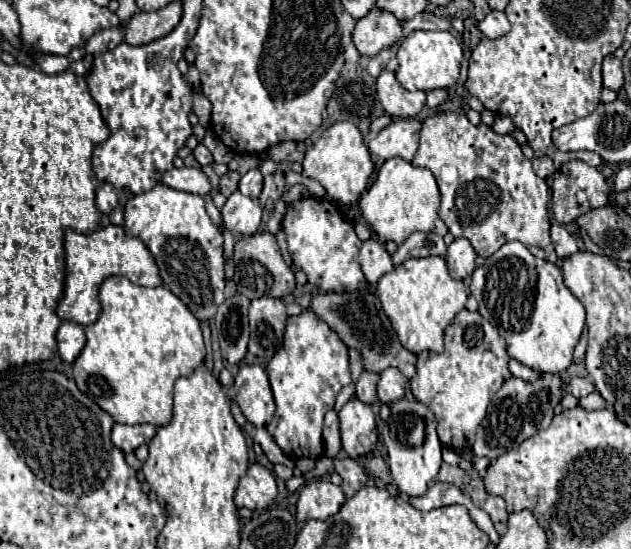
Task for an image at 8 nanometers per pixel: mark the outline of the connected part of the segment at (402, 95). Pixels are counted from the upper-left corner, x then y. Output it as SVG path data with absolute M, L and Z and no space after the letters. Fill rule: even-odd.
M383 71L377 79L377 97L391 117L415 117L425 105L423 91L407 91L395 79L395 73Z

